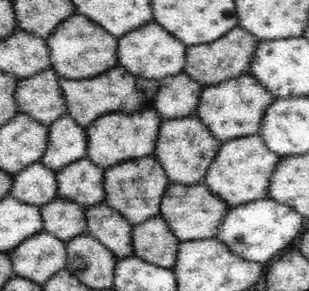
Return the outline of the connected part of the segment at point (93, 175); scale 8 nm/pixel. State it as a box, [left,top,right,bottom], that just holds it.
[55,159,105,207]

